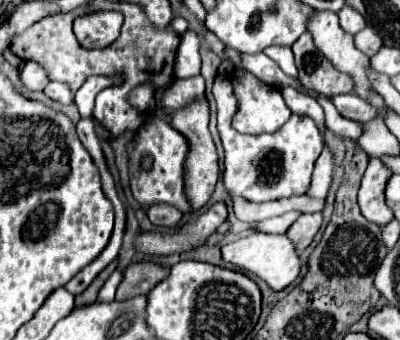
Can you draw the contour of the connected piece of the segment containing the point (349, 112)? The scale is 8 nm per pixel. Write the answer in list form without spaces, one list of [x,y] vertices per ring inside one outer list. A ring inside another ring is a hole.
[[[345,93],[345,95],[337,95],[331,99],[333,105],[337,107],[337,111],[345,117],[345,119],[351,119],[351,121],[371,121],[375,119],[375,109],[363,101],[361,97],[355,97],[355,93]]]

